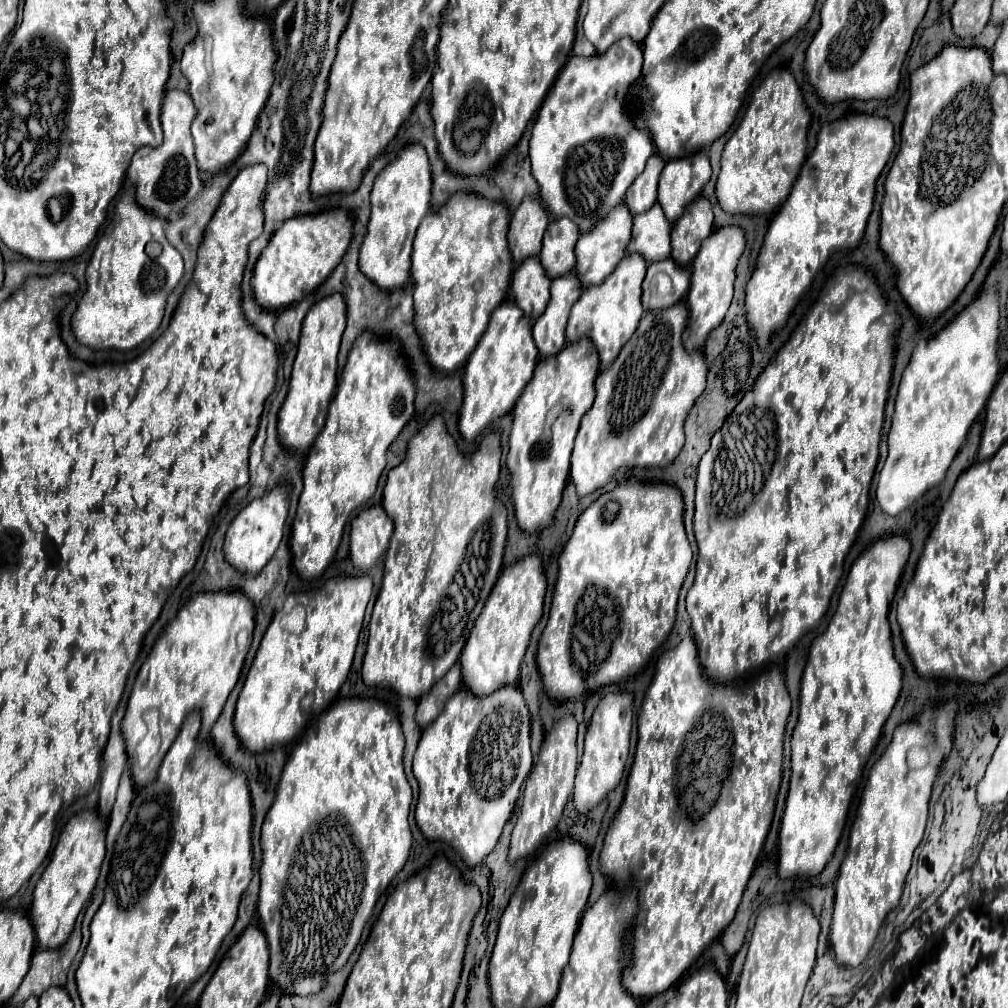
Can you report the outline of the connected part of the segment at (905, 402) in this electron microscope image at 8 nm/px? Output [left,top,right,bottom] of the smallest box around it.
[877,289,999,513]

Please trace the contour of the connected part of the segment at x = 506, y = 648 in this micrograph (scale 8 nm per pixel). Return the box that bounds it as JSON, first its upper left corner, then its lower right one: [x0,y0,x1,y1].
[459,555,545,695]

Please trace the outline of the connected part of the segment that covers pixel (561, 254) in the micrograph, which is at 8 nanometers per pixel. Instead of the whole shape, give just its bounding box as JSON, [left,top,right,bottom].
[539,217,579,279]

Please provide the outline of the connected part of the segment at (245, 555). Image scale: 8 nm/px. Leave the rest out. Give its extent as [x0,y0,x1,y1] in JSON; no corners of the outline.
[223,487,289,577]

